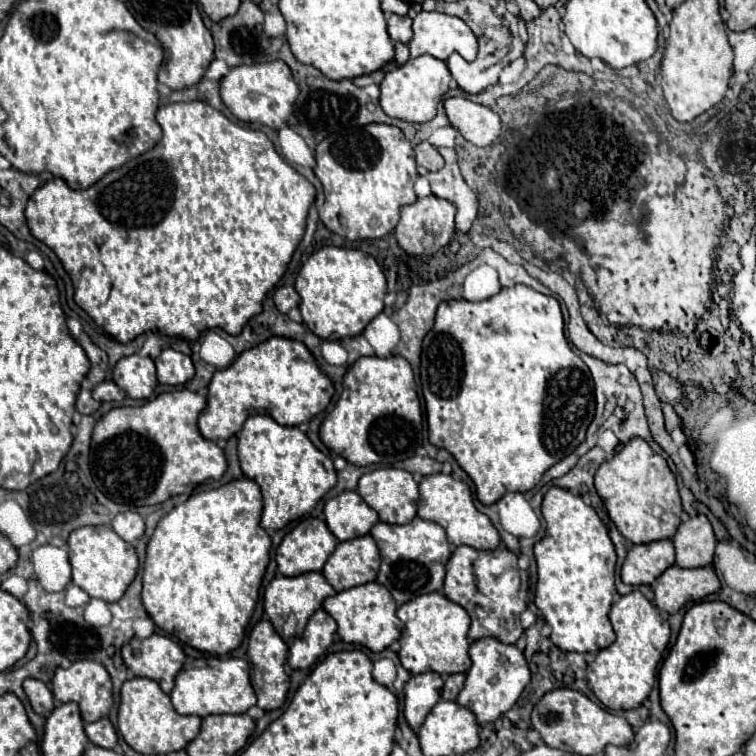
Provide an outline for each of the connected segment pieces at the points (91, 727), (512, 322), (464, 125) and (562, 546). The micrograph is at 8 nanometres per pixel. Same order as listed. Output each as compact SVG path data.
M100 718L96 722L86 724L84 732L86 732L88 740L96 746L102 746L102 748L114 748L116 746L116 740L118 740L116 730L108 718Z
M524 284L502 288L482 302L442 302L432 330L424 336L420 382L426 402L428 440L456 458L472 478L476 496L484 506L498 502L504 492L532 490L548 468L584 442L596 408L590 370L564 336L560 302Z
M454 96L444 102L444 108L450 124L476 146L490 146L502 132L500 116L482 104Z
M552 486L542 500L542 516L546 520L546 536L534 544L538 562L536 606L550 624L550 640L566 652L592 652L614 642L614 630L608 620L614 588L616 552L606 526L592 506L586 506L580 496L564 488Z

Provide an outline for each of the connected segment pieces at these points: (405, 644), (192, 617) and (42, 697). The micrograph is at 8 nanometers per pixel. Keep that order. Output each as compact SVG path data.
M440 592L418 596L398 608L398 618L404 622L404 632L400 636L400 664L410 674L436 672L436 674L464 674L470 668L468 658L468 628L470 616L466 610Z
M238 478L216 490L192 494L186 504L176 506L158 522L146 548L142 576L142 604L158 628L178 636L180 642L214 656L224 656L240 646L270 560L270 538L260 526L260 514L260 486L250 478Z
M36 678L24 680L22 686L24 686L24 692L26 692L28 700L30 700L32 710L46 718L54 710L54 696L52 696L50 688L44 682L36 680Z

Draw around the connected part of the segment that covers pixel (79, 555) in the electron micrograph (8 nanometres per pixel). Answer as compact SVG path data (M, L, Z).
M84 526L74 530L74 534L68 538L68 552L72 564L72 582L88 596L104 602L120 600L138 572L138 556L134 546L124 542L108 526Z

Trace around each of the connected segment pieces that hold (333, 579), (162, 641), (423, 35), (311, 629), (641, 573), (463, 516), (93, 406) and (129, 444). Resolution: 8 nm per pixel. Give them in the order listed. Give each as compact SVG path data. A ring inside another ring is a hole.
M370 534L340 542L324 564L324 578L336 592L376 580L380 566L380 554Z
M152 634L144 640L132 638L122 648L122 658L134 676L158 682L166 694L170 694L174 678L186 660L182 648L174 640L160 634Z
M420 12L412 24L414 36L408 42L410 56L430 54L438 60L446 60L452 52L458 52L466 62L472 62L478 52L478 40L464 20L440 12Z
M322 608L316 610L310 616L304 634L300 638L296 638L288 650L290 668L310 670L318 662L318 658L328 650L328 646L332 644L334 632L336 632L334 618Z
M670 540L640 544L628 550L620 578L632 586L652 584L670 566L674 566L674 546Z
M430 474L430 476L422 478L418 516L422 520L430 520L430 522L440 524L448 534L448 542L454 546L464 544L464 546L470 546L476 550L494 550L500 544L498 530L492 526L488 516L484 516L482 512L476 510L468 484L464 484L462 480L454 480L452 476Z
M80 390L78 400L76 400L76 410L78 410L80 414L92 414L92 412L96 412L98 408L100 408L100 402L96 402L96 400L92 398L90 390Z
M184 388L158 394L142 406L112 408L104 414L94 426L90 448L98 490L116 504L146 506L186 494L206 480L220 480L228 466L224 452L198 432L198 414L204 406L204 396Z

